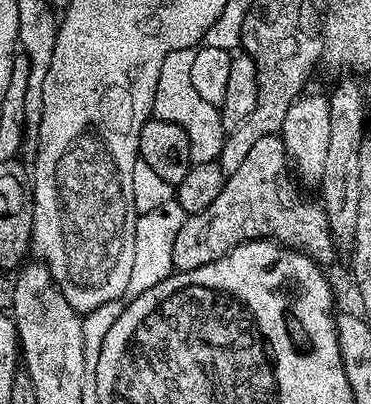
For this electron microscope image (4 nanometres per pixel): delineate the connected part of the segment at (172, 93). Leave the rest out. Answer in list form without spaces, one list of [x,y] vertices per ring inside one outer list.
[[[179,50],[170,52],[166,60],[162,60],[162,72],[158,76],[158,88],[152,105],[153,115],[162,120],[170,120],[170,124],[178,124],[186,136],[190,136],[190,156],[193,163],[215,162],[219,159],[226,131],[222,128],[222,120],[218,107],[202,100],[190,81],[190,68],[194,65],[196,50]]]

